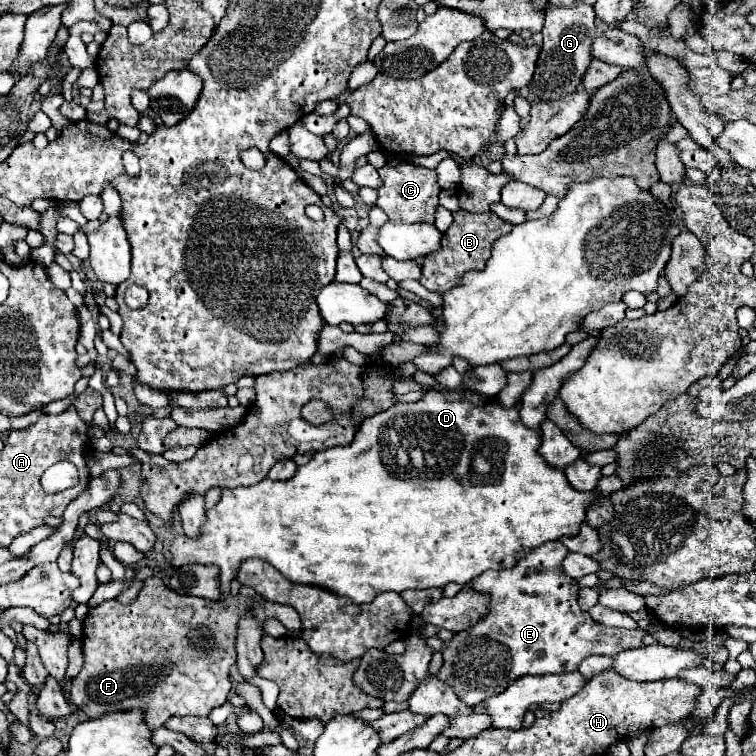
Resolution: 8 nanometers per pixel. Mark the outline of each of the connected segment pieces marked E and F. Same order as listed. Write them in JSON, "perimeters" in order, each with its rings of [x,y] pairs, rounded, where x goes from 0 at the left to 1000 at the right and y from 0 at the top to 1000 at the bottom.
{"perimeters":[[[[725,716],[693,731],[693,739],[677,753],[643,755],[616,774],[648,790],[646,808],[627,827],[587,848],[587,880],[577,896],[593,903],[619,935],[664,917],[685,896],[762,888],[772,869],[810,869],[825,858],[847,856],[854,840],[852,832],[794,827],[765,803],[767,776],[741,750],[751,731],[741,716]]],[[[196,763],[183,784],[183,790],[169,798],[169,800],[161,800],[159,795],[153,792],[146,792],[146,795],[138,795],[135,800],[124,803],[116,808],[114,819],[111,819],[111,840],[108,840],[108,848],[111,848],[111,880],[108,880],[108,888],[106,888],[106,901],[98,901],[95,903],[95,914],[93,914],[93,927],[98,933],[103,933],[119,951],[130,951],[146,940],[177,940],[177,938],[188,938],[190,940],[190,956],[196,959],[198,967],[209,964],[217,959],[217,954],[222,948],[230,948],[230,946],[259,946],[259,948],[272,948],[280,938],[296,933],[302,927],[302,917],[307,914],[307,903],[304,903],[304,882],[312,877],[312,840],[315,840],[315,821],[317,816],[323,816],[325,811],[333,811],[333,816],[344,824],[349,824],[352,819],[368,819],[378,832],[397,832],[399,824],[397,824],[397,816],[394,816],[394,808],[381,803],[381,800],[370,800],[370,798],[360,798],[360,795],[339,795],[333,790],[325,790],[325,787],[307,787],[302,784],[296,792],[291,795],[278,795],[278,792],[267,792],[267,790],[251,790],[251,787],[235,787],[233,782],[222,779],[214,766],[209,763]]]]}

